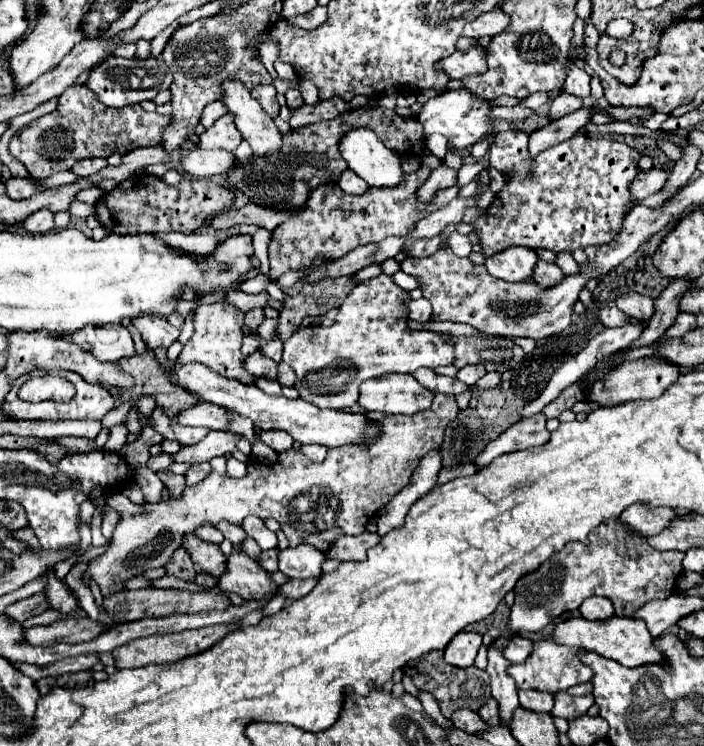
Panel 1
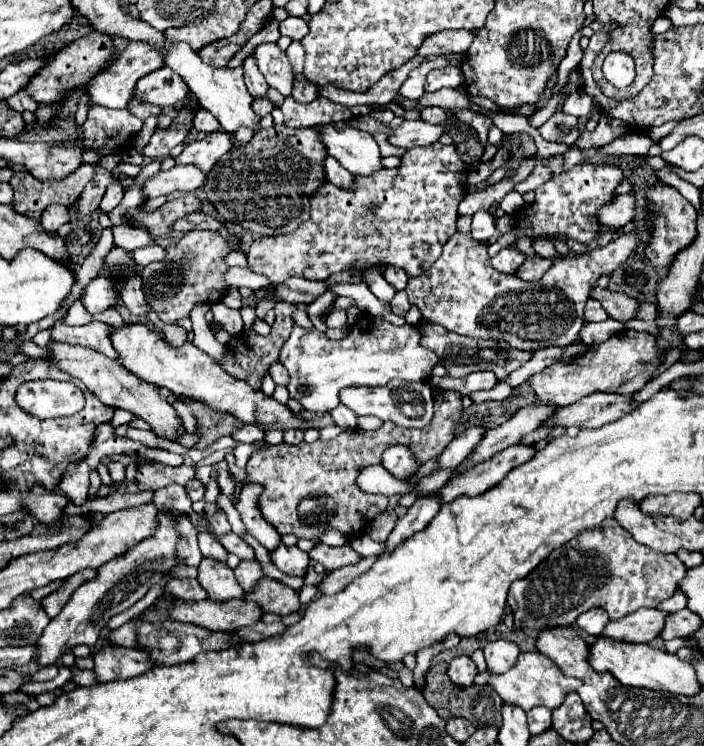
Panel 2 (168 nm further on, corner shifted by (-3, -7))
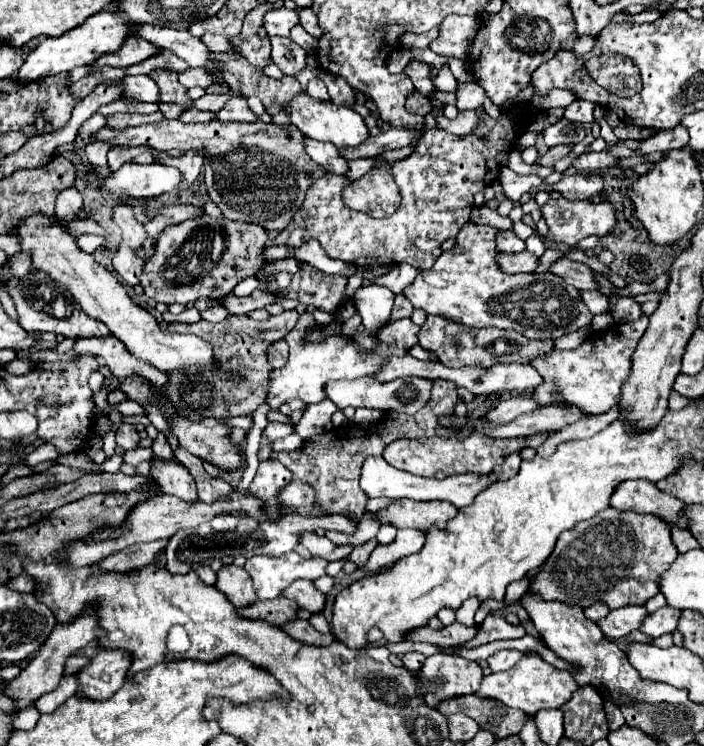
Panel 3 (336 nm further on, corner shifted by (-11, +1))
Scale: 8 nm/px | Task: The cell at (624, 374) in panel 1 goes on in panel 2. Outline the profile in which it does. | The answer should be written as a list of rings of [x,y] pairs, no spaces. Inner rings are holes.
[[[593,392],[579,402],[559,408],[547,424],[555,426],[581,426],[581,428],[599,428],[603,424],[615,422],[621,416],[633,412],[639,404],[633,396],[615,394],[615,392]]]

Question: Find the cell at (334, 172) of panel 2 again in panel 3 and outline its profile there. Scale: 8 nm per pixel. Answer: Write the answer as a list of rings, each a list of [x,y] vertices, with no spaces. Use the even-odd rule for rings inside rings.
[[[305,138],[305,152],[309,154],[311,160],[315,160],[317,164],[321,164],[331,174],[343,174],[343,172],[347,172],[347,162],[343,162],[343,158],[339,158],[337,146]]]

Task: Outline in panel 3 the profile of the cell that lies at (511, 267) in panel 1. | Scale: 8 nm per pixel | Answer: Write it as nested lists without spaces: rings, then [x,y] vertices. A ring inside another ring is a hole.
[[[499,230],[495,242],[497,242],[497,250],[505,252],[505,254],[513,254],[513,252],[523,252],[525,250],[525,242],[513,230]]]

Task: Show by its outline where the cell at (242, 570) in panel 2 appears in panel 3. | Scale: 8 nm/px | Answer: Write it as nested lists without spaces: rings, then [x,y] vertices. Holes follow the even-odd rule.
[[[287,552],[283,556],[271,558],[271,556],[253,556],[245,562],[245,570],[253,578],[255,592],[259,600],[273,600],[279,598],[281,592],[295,582],[297,578],[317,580],[325,576],[329,560],[325,558],[303,558],[297,552]]]

